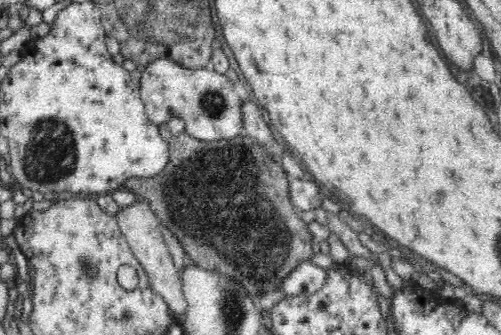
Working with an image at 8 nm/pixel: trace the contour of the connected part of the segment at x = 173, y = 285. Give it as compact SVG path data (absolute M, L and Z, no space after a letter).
M139 199L129 206L121 207L116 214L116 219L135 259L145 269L150 288L165 302L170 316L172 314L177 314L177 316L183 314L186 309L186 302L185 297L181 294L181 284L178 282L179 268L174 264L162 235L163 231L159 229L160 219L151 208L150 203L147 200Z

